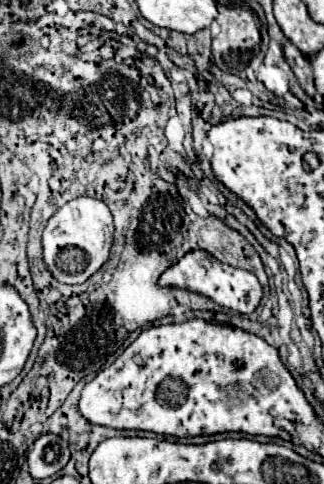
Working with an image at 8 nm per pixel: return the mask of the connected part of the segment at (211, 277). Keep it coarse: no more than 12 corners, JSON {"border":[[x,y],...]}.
{"border":[[201,250],[161,274],[161,284],[199,292],[251,314],[263,298],[253,272]]}

